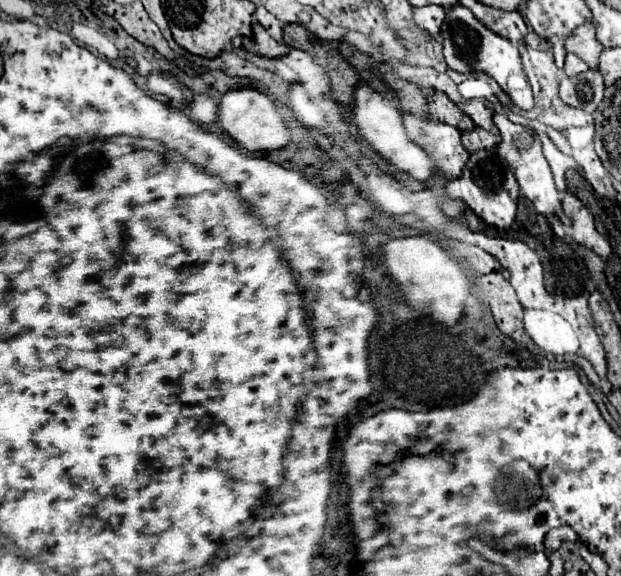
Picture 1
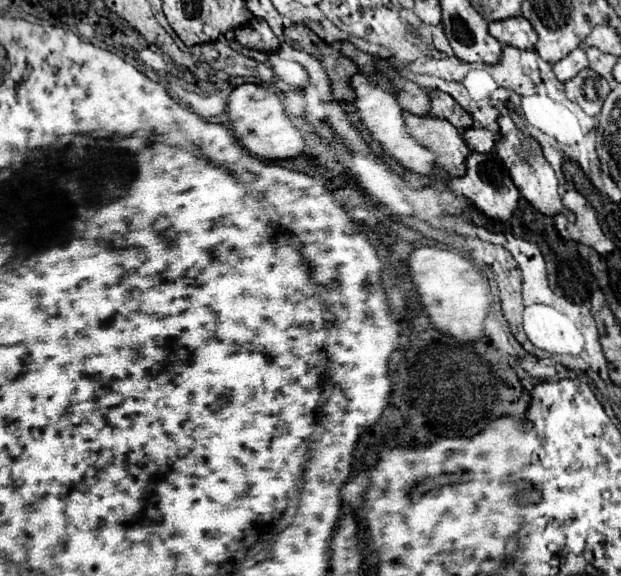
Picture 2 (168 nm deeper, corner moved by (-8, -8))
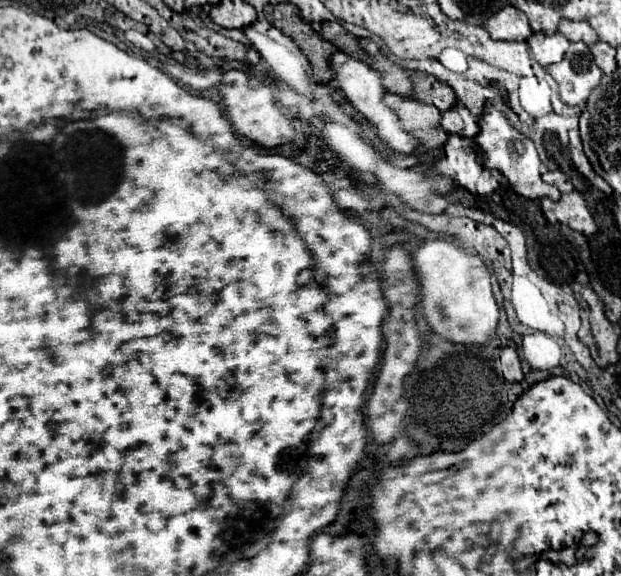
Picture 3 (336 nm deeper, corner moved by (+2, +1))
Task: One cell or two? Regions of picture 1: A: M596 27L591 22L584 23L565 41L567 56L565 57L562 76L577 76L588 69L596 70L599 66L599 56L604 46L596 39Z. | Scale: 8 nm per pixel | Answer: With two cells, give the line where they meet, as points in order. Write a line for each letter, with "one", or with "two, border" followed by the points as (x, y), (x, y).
A: two, border (567, 53), (575, 53), (589, 68)

